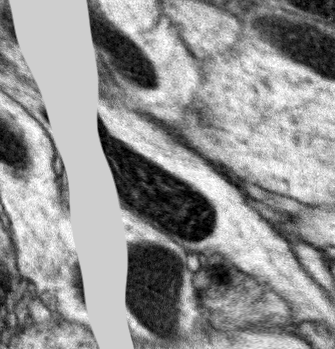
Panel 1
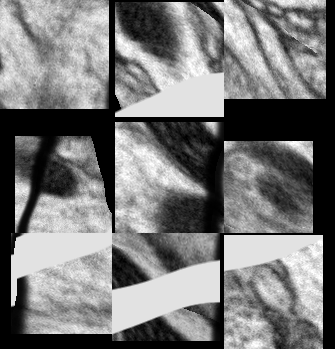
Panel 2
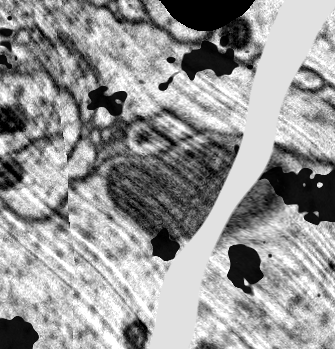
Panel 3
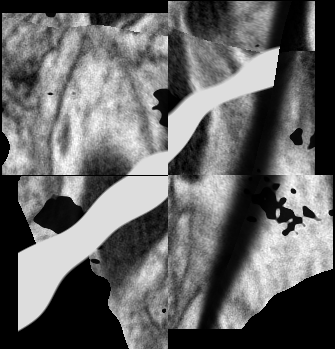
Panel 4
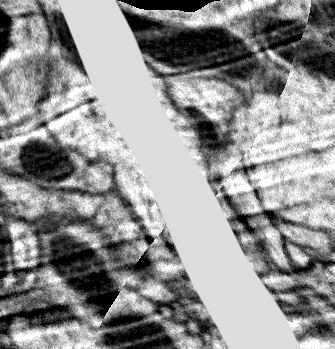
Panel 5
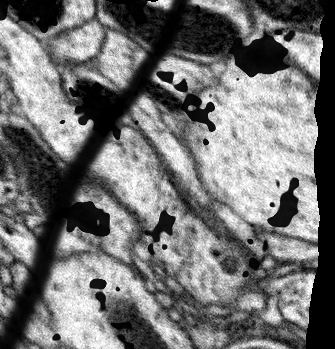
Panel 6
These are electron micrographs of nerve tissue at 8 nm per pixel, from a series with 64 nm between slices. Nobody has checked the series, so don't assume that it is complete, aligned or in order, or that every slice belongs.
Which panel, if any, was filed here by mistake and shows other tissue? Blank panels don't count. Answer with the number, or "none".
3

